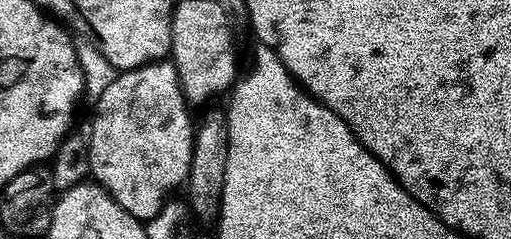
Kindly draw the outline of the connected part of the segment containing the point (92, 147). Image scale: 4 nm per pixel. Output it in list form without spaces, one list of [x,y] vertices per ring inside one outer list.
[[[172,61],[150,62],[138,70],[118,73],[115,80],[95,99],[97,111],[93,114],[93,131],[87,134],[89,147],[89,173],[96,185],[103,187],[123,208],[138,220],[155,217],[165,207],[169,194],[189,177],[193,151],[194,119],[189,119],[191,107],[186,102],[177,70]]]

